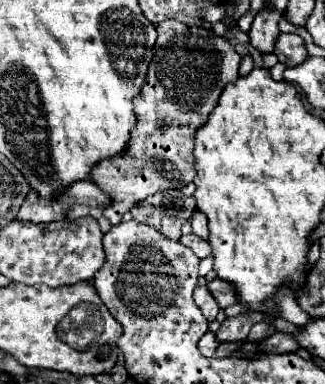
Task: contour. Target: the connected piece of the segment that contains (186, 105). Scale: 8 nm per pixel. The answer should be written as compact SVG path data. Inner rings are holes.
M163 21L157 25L157 43L155 43L155 57L149 65L149 75L143 85L141 97L135 97L135 115L137 115L137 125L131 133L129 147L125 155L101 161L93 167L91 181L99 185L107 195L113 197L113 203L103 211L103 217L109 219L111 225L119 225L121 217L125 211L131 211L135 203L141 203L149 195L155 195L157 191L165 189L181 189L187 183L193 181L195 177L195 161L193 161L193 133L205 121L209 119L209 113L215 109L221 89L225 85L237 81L237 69L241 63L239 53L233 49L233 45L215 35L211 29L205 27L189 27L179 21Z

